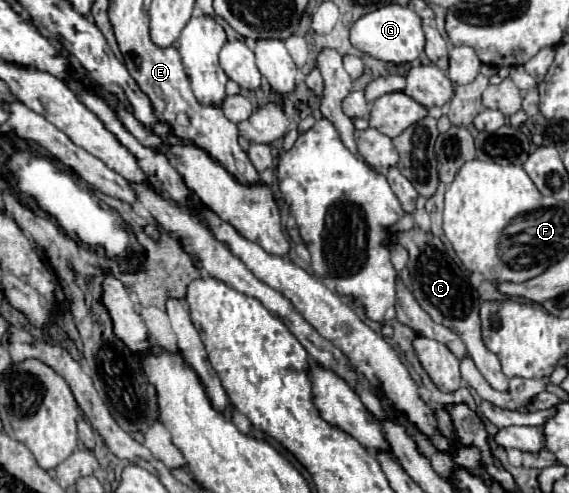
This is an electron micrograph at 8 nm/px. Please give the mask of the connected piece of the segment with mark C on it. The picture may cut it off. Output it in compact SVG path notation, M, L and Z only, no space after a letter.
M413 227L411 231L399 233L397 243L403 245L409 251L409 271L411 271L411 291L421 305L423 311L429 313L429 317L435 323L441 323L445 327L451 327L461 341L467 347L467 353L473 357L475 367L481 371L485 381L497 389L497 391L507 391L509 389L509 379L501 371L501 363L497 355L493 355L481 339L481 321L479 321L479 295L471 291L469 285L469 275L467 271L461 271L455 261L447 255L443 243L439 237L433 233L425 233L419 227Z

